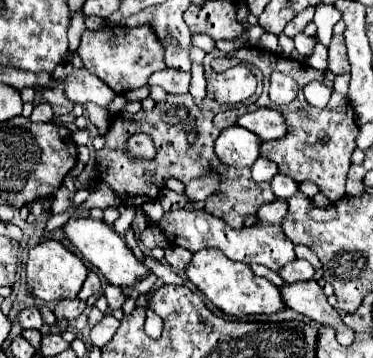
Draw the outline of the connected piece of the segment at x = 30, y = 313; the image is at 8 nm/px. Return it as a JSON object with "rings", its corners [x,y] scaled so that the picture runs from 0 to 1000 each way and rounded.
{"rings":[[[80,858],[80,863],[64,863],[54,880],[48,880],[48,897],[59,908],[59,919],[107,919],[118,908],[113,885],[107,885],[107,869],[97,858]]]}

